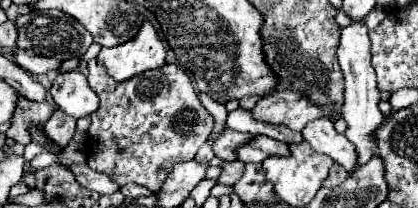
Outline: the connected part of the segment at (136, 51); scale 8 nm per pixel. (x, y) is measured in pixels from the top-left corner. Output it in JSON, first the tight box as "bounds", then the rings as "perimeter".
{"bounds":[99,19,165,81],"perimeter":[[[147,19],[133,39],[117,47],[103,47],[99,53],[99,61],[105,63],[115,81],[125,81],[143,71],[163,67],[165,57],[165,45]]]}

